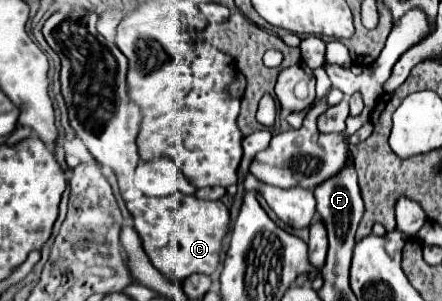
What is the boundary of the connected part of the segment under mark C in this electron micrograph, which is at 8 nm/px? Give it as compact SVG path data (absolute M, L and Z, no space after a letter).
M134 172L117 174L116 177L121 195L128 202L126 207L134 219L134 229L140 235L142 247L150 257L150 263L168 281L182 285L184 279L194 273L214 275L222 267L220 255L224 251L224 237L232 231L230 209L222 201L202 201L180 191L146 197L134 183Z

